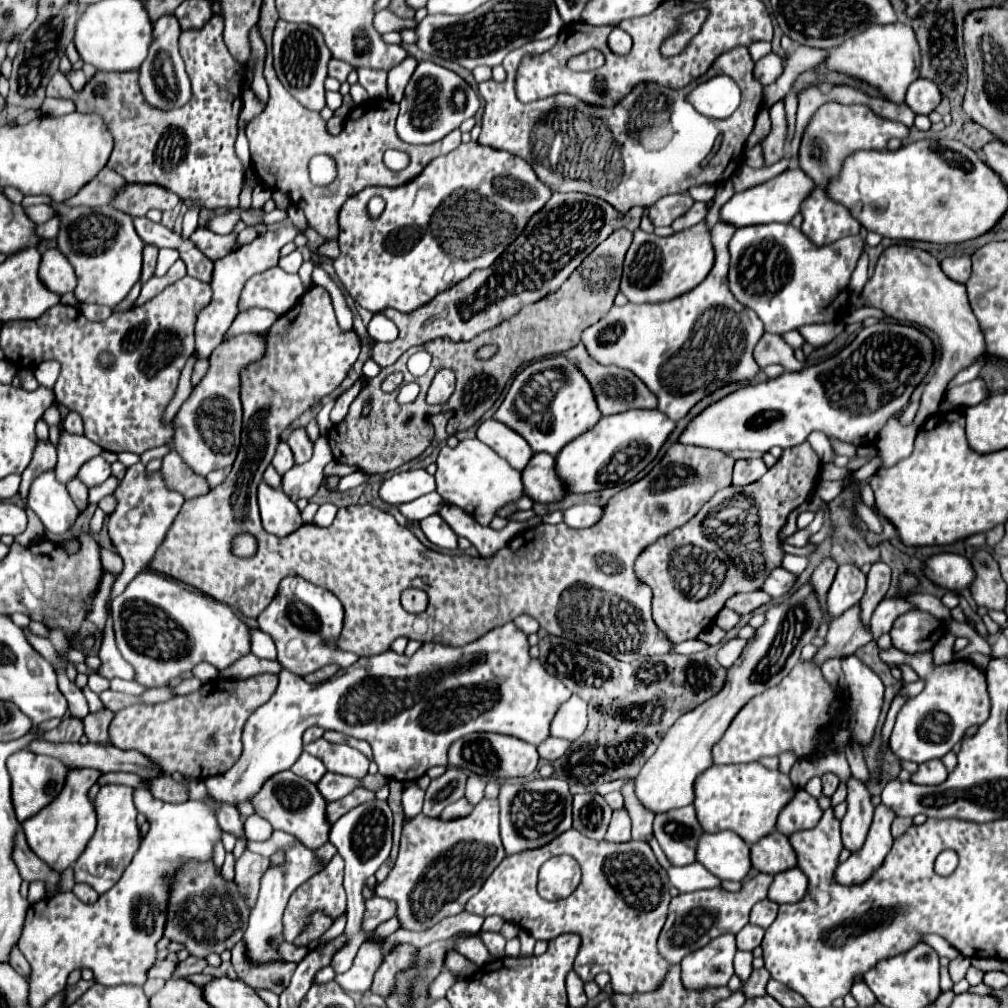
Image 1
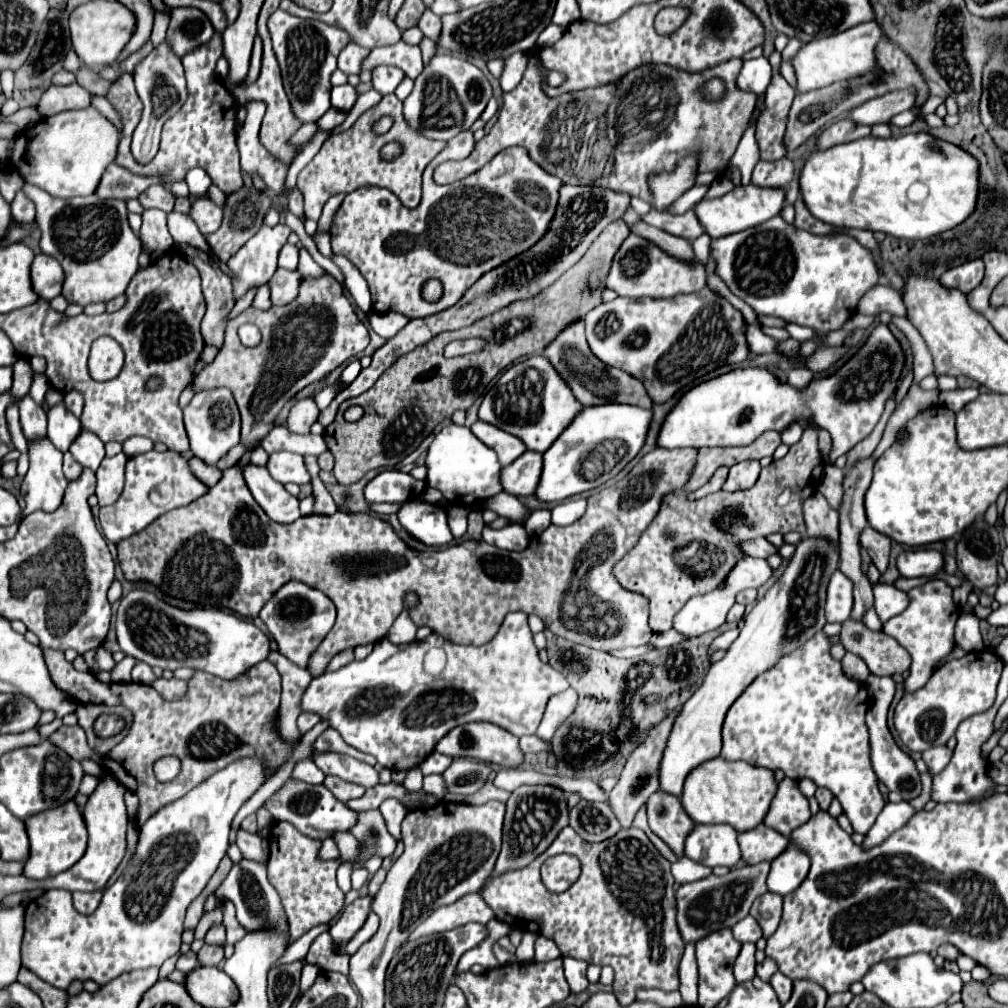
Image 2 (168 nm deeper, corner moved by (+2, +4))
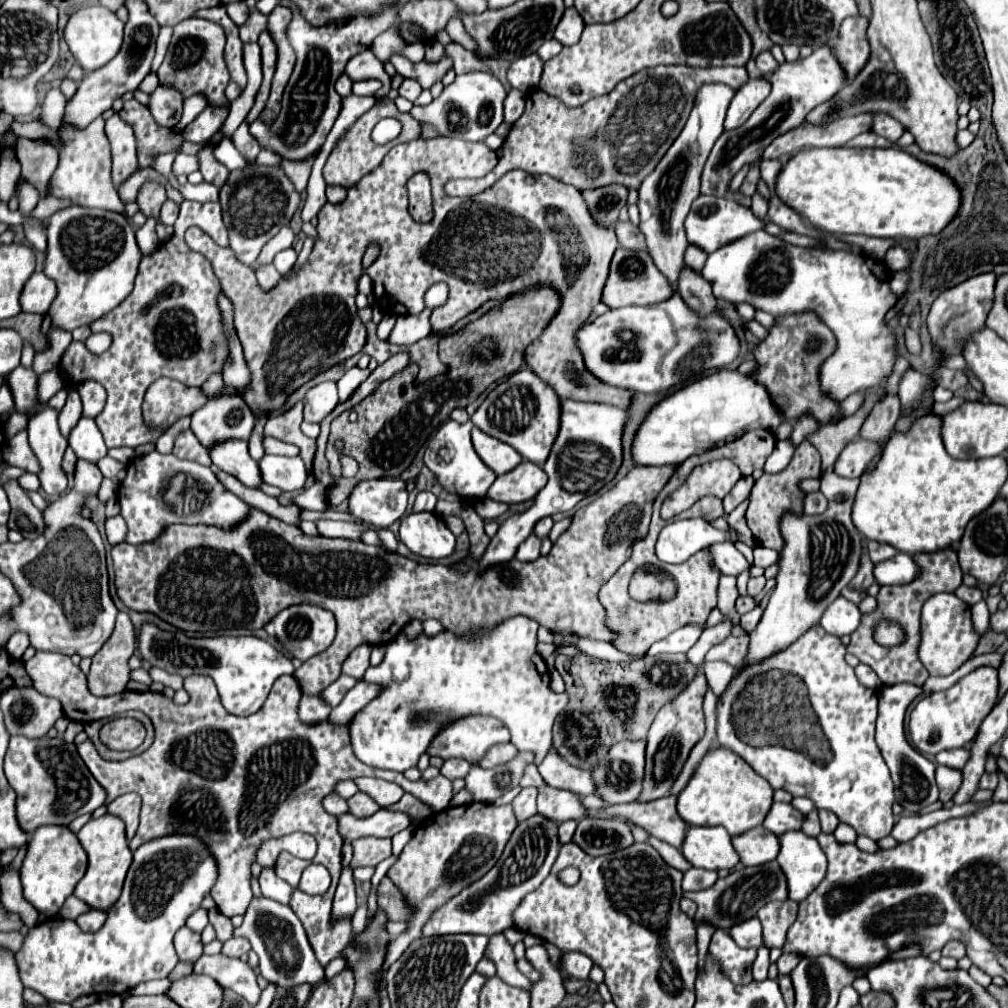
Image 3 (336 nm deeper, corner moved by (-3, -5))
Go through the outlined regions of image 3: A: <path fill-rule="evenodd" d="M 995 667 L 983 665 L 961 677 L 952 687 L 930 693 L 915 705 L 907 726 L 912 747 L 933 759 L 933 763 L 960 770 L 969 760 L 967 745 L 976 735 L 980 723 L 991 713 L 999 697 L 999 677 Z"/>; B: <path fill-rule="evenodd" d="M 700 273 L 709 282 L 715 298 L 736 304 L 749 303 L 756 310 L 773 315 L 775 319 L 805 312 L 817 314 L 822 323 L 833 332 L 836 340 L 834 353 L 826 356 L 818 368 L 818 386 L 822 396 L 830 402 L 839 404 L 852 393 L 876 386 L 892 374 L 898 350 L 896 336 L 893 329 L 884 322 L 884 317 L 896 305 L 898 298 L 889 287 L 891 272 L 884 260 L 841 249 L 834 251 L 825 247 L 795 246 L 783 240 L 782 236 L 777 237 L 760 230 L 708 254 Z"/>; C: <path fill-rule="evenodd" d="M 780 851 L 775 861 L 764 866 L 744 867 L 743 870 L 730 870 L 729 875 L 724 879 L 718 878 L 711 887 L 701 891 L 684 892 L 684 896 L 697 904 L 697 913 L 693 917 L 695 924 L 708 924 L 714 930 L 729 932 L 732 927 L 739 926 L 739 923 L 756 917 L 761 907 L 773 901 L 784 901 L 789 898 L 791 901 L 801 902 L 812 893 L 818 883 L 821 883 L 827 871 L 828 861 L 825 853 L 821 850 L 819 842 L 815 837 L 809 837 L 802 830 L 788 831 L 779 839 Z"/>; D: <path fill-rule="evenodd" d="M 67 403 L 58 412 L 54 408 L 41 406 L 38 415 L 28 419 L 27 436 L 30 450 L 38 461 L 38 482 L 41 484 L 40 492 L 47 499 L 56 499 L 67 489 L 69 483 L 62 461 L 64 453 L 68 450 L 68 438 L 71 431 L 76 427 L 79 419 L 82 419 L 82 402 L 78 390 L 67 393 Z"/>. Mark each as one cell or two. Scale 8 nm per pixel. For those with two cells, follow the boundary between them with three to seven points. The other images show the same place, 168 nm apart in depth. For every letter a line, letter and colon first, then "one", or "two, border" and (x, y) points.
A: two, border (966, 747), (941, 750), (932, 758)
B: one
C: two, border (776, 860), (784, 875), (785, 893), (788, 897)
D: two, border (59, 412), (57, 415), (57, 426), (60, 434), (67, 440)

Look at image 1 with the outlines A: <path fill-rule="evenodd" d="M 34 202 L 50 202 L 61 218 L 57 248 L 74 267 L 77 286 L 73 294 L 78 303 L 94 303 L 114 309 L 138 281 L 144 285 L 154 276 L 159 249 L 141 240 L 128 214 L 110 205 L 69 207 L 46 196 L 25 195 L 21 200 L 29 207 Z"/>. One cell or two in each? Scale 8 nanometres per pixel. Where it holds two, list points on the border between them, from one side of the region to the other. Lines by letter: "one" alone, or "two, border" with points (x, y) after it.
A: two, border (145, 244), (142, 249), (140, 280)

